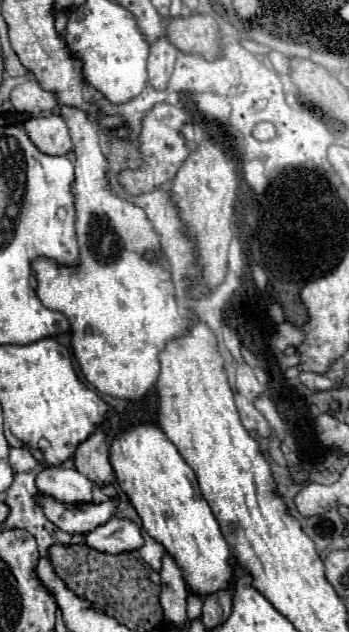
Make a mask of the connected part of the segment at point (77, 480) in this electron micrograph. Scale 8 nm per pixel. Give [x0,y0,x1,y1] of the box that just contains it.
[36,465,92,503]

